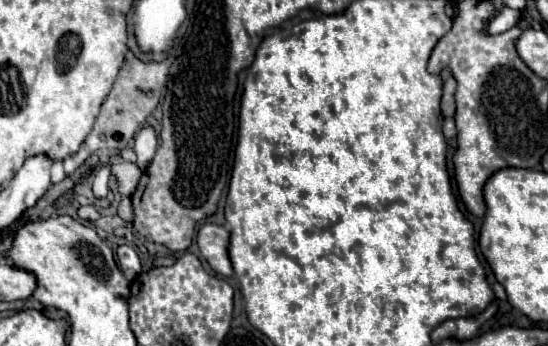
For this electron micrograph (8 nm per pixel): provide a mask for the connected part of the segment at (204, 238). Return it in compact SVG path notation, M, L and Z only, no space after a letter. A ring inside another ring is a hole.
M204 224L198 230L198 248L212 266L212 270L220 276L232 276L228 246L230 246L230 232L224 226Z

